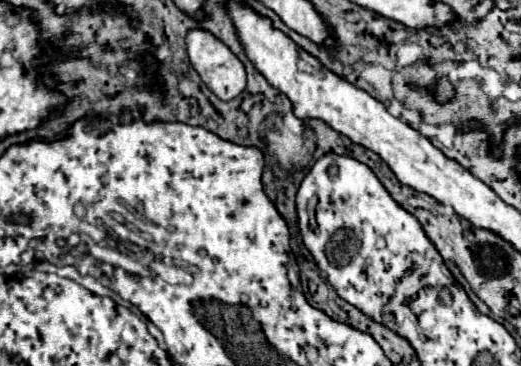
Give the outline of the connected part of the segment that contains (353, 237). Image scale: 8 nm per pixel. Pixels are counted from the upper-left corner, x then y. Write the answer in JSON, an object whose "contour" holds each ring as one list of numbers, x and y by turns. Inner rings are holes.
{"contour":[[325,154,321,156,313,168,303,178,299,192,297,192,297,216,299,216,299,230,305,248,311,252,315,264,321,272,327,274,335,292,355,308,359,308,365,316,373,318,375,322,383,324,381,308,385,298,393,292,393,286,399,278,409,270,413,264,413,252,419,252,427,258,433,258,441,264,435,246,425,236,419,220,405,212,385,190,373,170,361,164,355,158,339,156,339,154]]}

